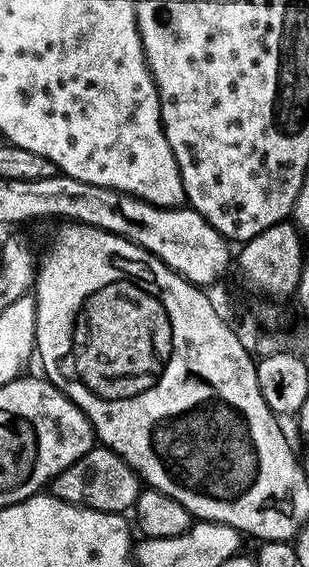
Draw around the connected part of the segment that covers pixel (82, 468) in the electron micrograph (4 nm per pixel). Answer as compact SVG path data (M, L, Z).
M96 445L82 459L78 459L76 463L72 463L70 467L55 477L51 483L50 492L52 496L64 502L107 513L125 514L135 506L137 495L142 492L142 482L134 470L116 452Z

